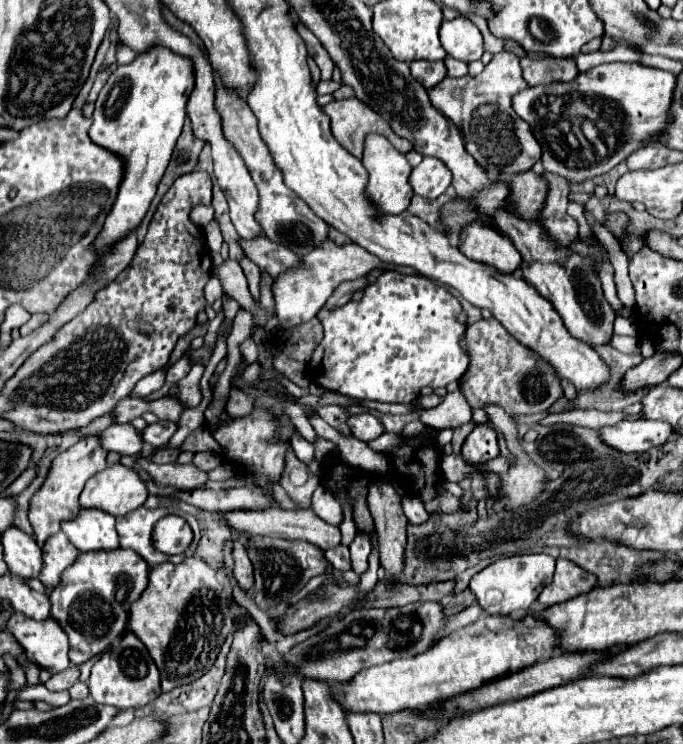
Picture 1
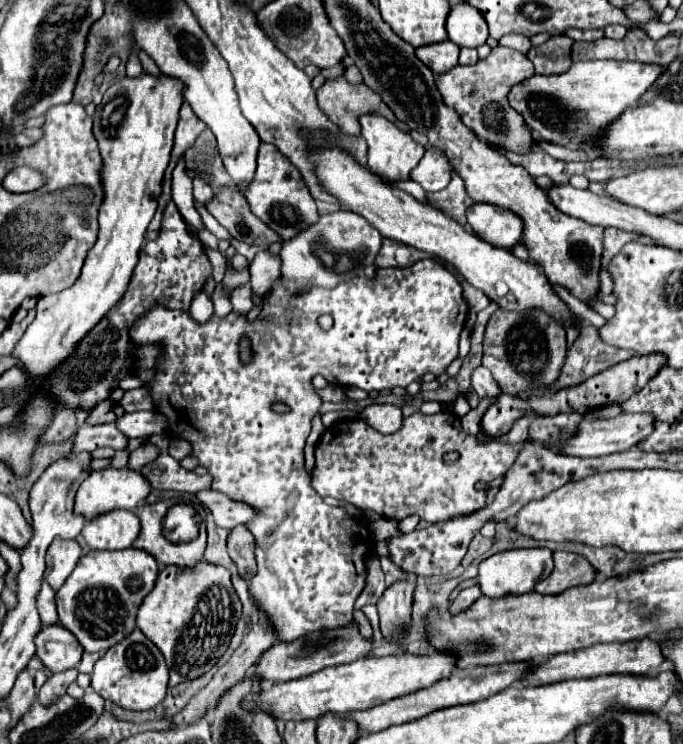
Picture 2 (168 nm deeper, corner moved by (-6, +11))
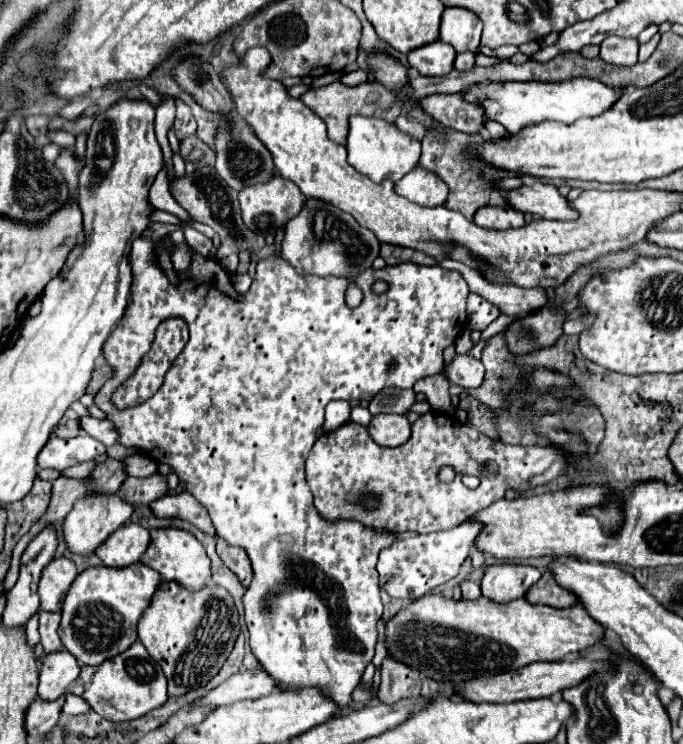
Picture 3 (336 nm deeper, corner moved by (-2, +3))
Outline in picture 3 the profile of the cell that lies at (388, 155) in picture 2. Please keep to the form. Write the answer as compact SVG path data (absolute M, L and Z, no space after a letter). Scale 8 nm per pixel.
M350 117L350 133L348 133L348 163L370 177L372 181L400 181L406 173L410 173L420 159L420 141L400 133L396 125L386 123L374 117Z

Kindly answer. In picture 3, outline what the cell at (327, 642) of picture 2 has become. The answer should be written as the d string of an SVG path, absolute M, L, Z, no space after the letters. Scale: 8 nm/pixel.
M256 667L256 669L248 669L248 671L240 671L236 675L232 675L228 681L224 681L222 685L218 685L216 689L212 689L206 697L204 697L204 705L232 705L236 701L244 701L244 699L256 699L256 697L264 697L268 693L272 693L274 689L280 689L280 685L276 685L274 677L268 677L268 673L264 673L264 669Z

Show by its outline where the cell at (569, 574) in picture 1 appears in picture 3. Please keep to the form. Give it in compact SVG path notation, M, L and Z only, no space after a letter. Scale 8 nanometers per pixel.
M546 569L542 573L540 581L528 589L526 599L534 605L550 605L550 607L558 607L558 609L578 603L578 597L574 593L568 593L568 589L564 589L562 585L556 585L550 569Z

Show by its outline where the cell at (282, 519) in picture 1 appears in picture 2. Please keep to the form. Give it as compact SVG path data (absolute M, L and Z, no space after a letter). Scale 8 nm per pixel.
M212 489L198 491L196 499L206 509L210 509L216 525L224 527L224 529L234 529L236 525L240 525L240 523L248 521L248 517L252 517L252 509L248 509L246 505L240 505L238 501L232 501L230 497L224 497L224 493L218 493Z

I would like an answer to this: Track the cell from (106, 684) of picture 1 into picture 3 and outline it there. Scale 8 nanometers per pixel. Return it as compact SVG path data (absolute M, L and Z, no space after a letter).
M136 641L124 653L104 661L92 677L92 685L82 695L88 705L110 721L132 721L142 717L144 713L158 709L166 703L166 677L162 667L150 657L146 647Z

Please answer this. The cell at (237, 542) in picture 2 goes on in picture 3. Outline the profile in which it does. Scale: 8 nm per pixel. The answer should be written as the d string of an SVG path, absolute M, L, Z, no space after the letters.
M218 539L216 551L218 551L220 559L224 561L224 565L240 579L240 583L244 587L248 587L252 581L252 567L250 567L250 559L248 559L246 551L240 547L228 545L224 539Z

